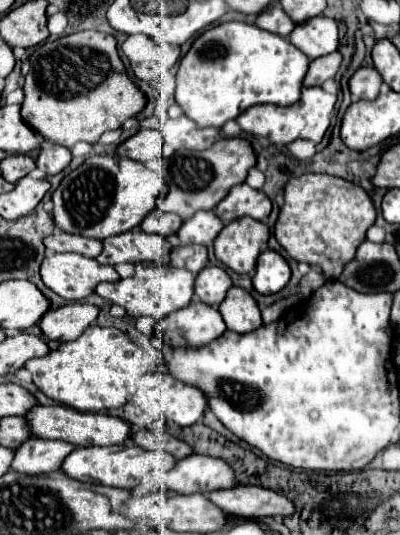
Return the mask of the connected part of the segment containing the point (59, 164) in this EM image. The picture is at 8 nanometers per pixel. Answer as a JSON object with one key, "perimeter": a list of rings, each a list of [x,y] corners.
{"perimeter":[[[48,143],[40,149],[40,155],[36,159],[36,167],[42,169],[44,173],[48,173],[48,175],[56,175],[70,165],[70,159],[72,159],[70,149],[62,147],[62,145]]]}

